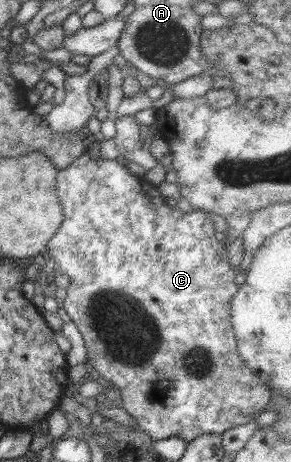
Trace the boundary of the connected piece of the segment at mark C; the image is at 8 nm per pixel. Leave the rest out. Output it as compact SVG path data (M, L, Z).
M87 154L75 157L67 167L57 171L57 196L63 213L63 222L55 236L47 242L46 256L50 256L58 271L69 277L70 284L66 288L65 298L60 301L60 313L79 330L86 349L85 364L91 365L101 376L101 381L115 388L125 402L122 409L132 417L137 428L146 432L151 441L169 437L177 437L186 443L205 434L221 435L233 427L255 422L258 415L265 410L265 405L273 397L267 385L249 371L249 367L239 357L233 326L229 320L229 302L237 293L238 286L233 279L236 269L227 262L225 244L215 238L216 224L211 220L209 212L195 208L189 216L173 216L166 200L152 185L142 177L129 173L125 165L118 164L115 159L91 159Z

